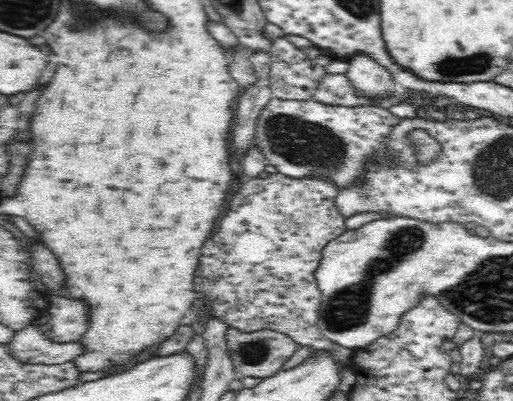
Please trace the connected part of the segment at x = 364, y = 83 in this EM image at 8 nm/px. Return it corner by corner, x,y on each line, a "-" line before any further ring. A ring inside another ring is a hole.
356,51
348,57
347,76
356,92
366,97
385,97
397,94
393,74
366,51

